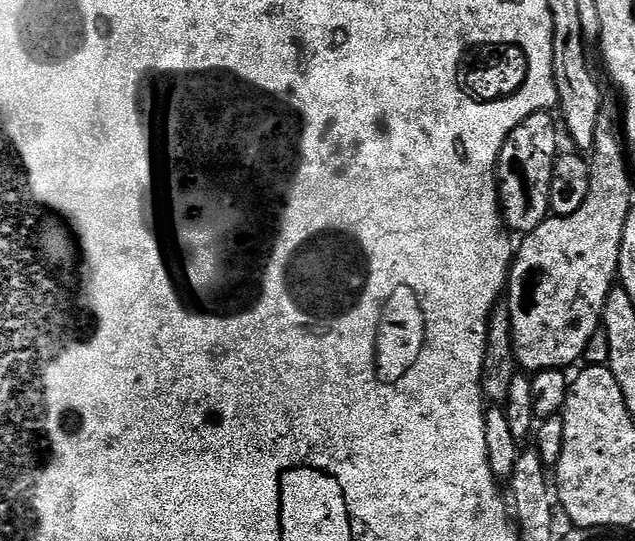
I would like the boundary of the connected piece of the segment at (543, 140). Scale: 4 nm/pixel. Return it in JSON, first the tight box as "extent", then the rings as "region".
{"extent":[498,111,561,235],"region":[[[548,111],[530,115],[510,134],[500,152],[498,188],[504,224],[513,234],[527,235],[547,221],[552,208],[552,182],[561,156],[558,121]]]}

